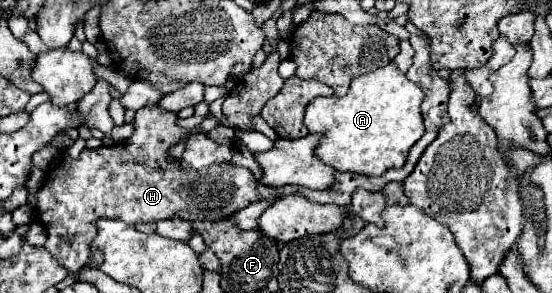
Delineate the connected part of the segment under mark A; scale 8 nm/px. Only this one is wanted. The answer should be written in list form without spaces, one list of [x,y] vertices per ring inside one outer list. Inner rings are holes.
[[[393,63],[353,77],[345,97],[317,97],[307,105],[305,127],[309,133],[323,133],[315,155],[337,171],[361,175],[381,175],[391,167],[403,167],[409,149],[425,133],[421,115],[423,99],[423,89],[409,81]]]

